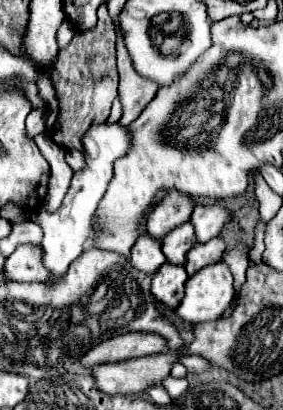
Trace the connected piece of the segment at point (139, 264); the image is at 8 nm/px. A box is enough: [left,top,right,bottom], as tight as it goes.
[130,233,166,275]

